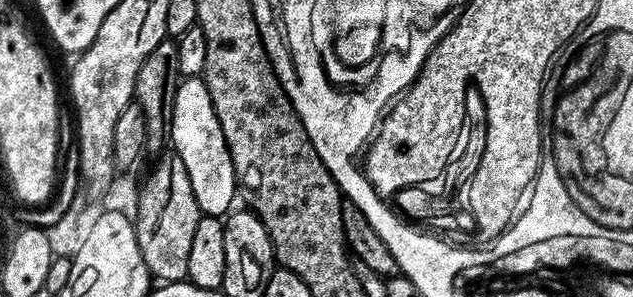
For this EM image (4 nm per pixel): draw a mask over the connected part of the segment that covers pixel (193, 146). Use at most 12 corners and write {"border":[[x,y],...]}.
{"border":[[184,78],[169,139],[203,215],[226,216],[237,180],[202,78]]}

